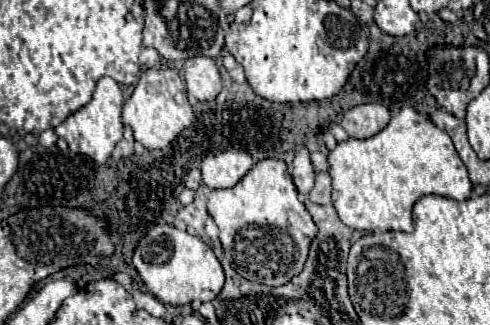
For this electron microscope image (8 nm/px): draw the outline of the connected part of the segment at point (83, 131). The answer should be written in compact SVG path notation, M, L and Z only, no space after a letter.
M104 76L96 84L92 100L86 106L82 106L78 112L68 116L60 126L56 126L54 132L58 134L58 138L64 138L68 142L68 148L72 152L84 154L84 156L92 158L94 162L104 164L110 158L114 146L122 140L122 122L120 122L122 102L124 102L124 98L122 98L120 86L112 78Z

